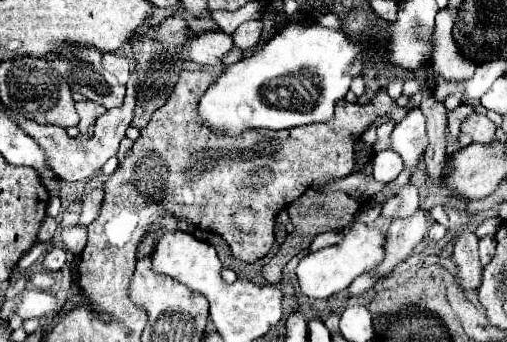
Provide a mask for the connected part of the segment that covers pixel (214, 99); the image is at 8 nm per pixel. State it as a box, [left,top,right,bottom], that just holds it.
[198,24,362,136]

